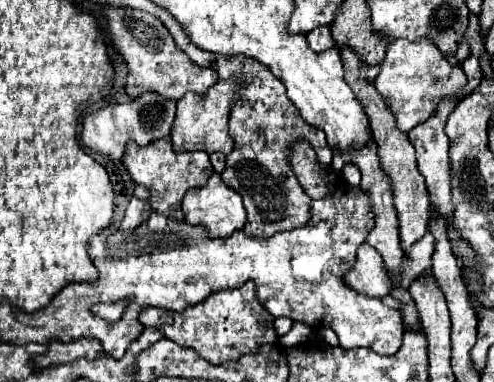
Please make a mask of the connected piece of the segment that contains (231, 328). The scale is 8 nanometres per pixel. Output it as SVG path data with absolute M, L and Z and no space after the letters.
M246 281L238 289L226 289L220 293L212 293L198 305L188 307L186 311L166 311L148 307L140 313L140 321L144 327L158 327L166 333L168 339L178 345L192 347L212 365L220 365L226 361L238 361L246 353L254 353L262 343L276 343L278 337L274 333L274 317L258 303L256 289L252 281Z

